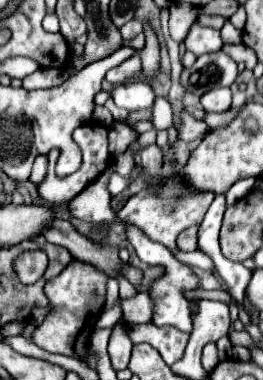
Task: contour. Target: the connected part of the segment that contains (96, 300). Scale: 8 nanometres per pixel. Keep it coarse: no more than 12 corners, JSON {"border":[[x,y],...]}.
{"border":[[72,259],[46,283],[54,305],[30,339],[84,361],[108,275]]}

